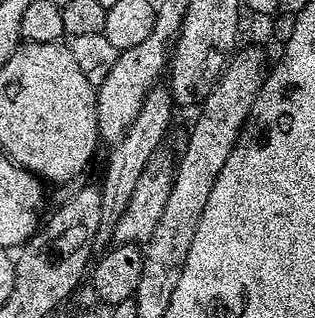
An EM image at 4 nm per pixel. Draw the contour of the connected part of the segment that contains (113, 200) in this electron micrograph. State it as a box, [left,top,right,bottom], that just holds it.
[97,85,173,243]

